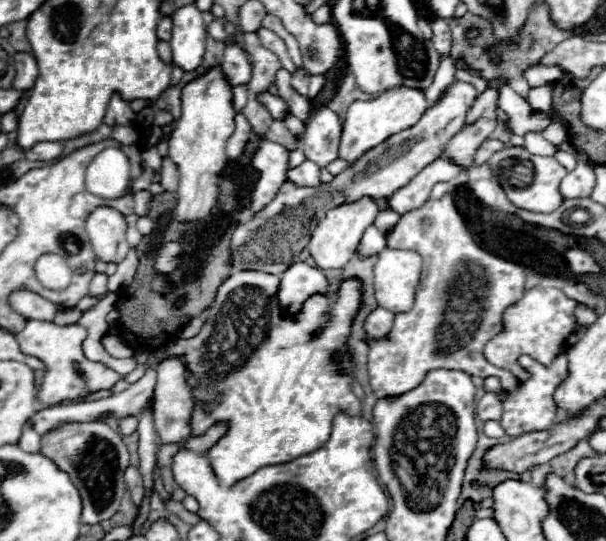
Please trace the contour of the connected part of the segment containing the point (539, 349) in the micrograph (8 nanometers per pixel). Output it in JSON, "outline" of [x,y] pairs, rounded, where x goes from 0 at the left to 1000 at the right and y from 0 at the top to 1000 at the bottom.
{"outline":[[[880,530],[863,545],[863,556],[853,556],[837,571],[833,586],[833,608],[823,616],[823,623],[814,623],[800,641],[800,660],[837,686],[843,686],[853,701],[863,697],[863,682],[856,682],[853,664],[860,656],[883,660],[883,667],[906,675],[916,664],[916,652],[926,652],[932,645],[936,619],[952,608],[949,593],[949,571],[952,556],[939,553],[926,534],[919,530]]]}

